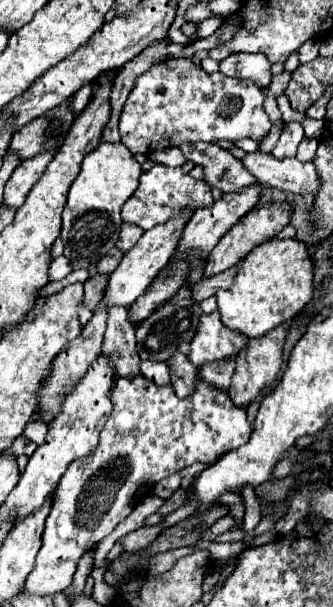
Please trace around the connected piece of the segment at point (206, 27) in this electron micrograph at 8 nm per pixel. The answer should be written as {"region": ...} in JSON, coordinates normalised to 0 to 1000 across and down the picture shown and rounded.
{"region":[[[646,28],[646,31],[610,35],[610,38],[592,41],[592,54],[580,58],[580,64],[616,64],[616,61],[640,58],[658,44],[664,44],[664,28]]]}

